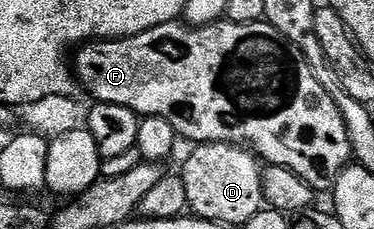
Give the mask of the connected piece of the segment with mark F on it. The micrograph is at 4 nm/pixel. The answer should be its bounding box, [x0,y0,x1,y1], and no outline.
[73,19,352,191]

